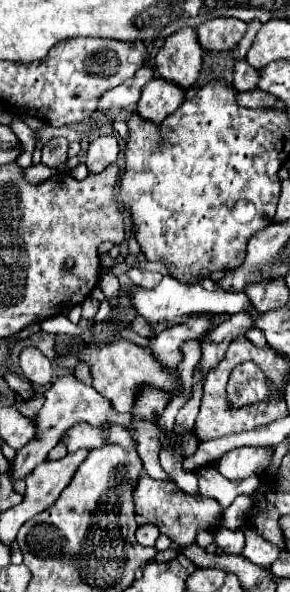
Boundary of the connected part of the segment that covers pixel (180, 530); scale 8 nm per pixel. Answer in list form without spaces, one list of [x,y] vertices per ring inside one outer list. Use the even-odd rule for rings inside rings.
[[[143,473],[137,481],[137,487],[133,491],[133,503],[135,503],[135,519],[137,525],[153,523],[161,529],[163,535],[167,535],[175,545],[189,547],[195,541],[197,529],[213,531],[219,523],[219,503],[213,499],[195,499],[187,493],[183,493],[173,481],[155,481],[147,473]]]

